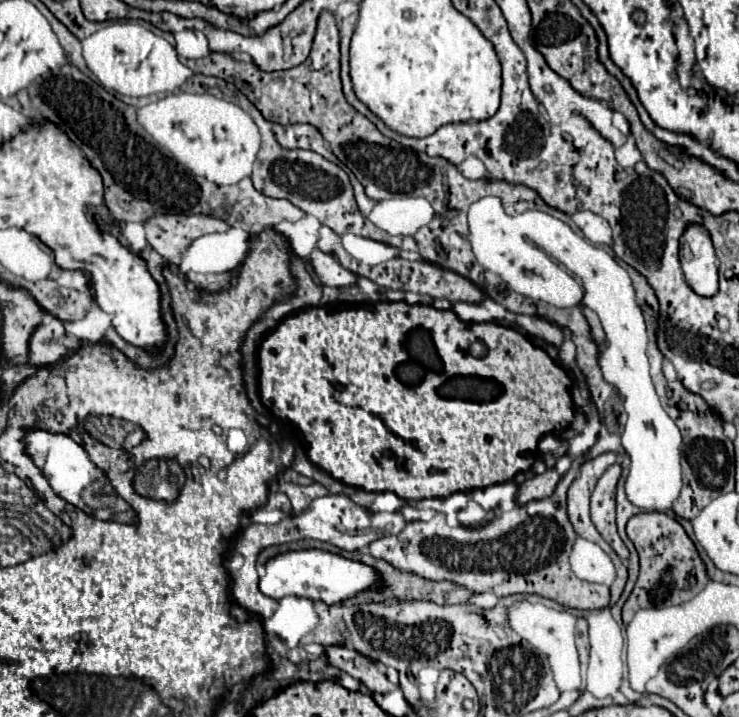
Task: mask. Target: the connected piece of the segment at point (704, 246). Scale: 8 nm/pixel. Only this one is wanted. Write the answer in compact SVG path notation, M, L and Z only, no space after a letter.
M688 226L680 238L680 264L688 286L704 298L718 292L718 266L710 236L702 226Z

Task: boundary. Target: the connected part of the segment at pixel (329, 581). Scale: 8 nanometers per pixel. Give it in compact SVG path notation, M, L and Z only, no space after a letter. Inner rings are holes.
M296 550L296 552L276 554L274 558L268 560L266 574L260 578L260 592L276 600L282 596L302 596L314 602L322 600L324 604L338 604L374 584L378 586L380 578L366 564L352 562L322 550Z

